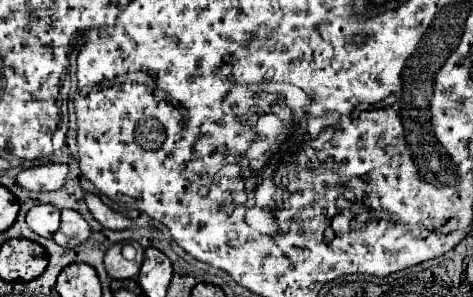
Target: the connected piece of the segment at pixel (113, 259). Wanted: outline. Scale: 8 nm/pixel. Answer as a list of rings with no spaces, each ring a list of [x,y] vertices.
[[[116,243],[112,245],[108,251],[106,251],[106,257],[104,257],[104,265],[106,265],[106,271],[112,279],[130,279],[134,277],[138,271],[140,271],[140,265],[144,261],[144,249],[140,243],[134,243],[134,249],[136,249],[136,257],[132,261],[124,259],[122,257],[122,245],[124,243]]]

